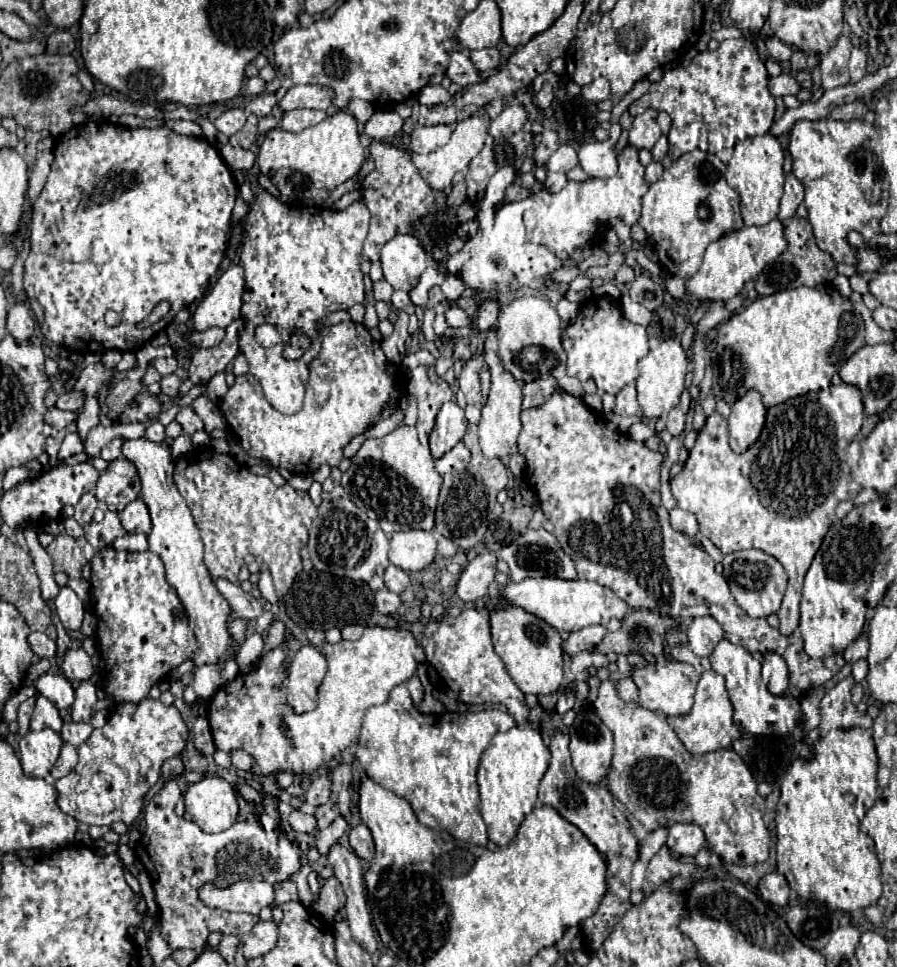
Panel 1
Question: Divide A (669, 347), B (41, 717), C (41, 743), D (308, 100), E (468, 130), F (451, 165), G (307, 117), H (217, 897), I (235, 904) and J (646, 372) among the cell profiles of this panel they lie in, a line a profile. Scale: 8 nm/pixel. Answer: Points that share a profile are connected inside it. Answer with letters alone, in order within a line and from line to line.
A J
B
C
D
E F
G
H I

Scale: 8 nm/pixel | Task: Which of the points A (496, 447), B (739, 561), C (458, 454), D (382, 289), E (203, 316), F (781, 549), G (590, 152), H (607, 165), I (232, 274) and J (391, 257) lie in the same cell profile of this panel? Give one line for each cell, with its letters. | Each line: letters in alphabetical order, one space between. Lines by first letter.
A
B
C
D
E I
F
G H
J

